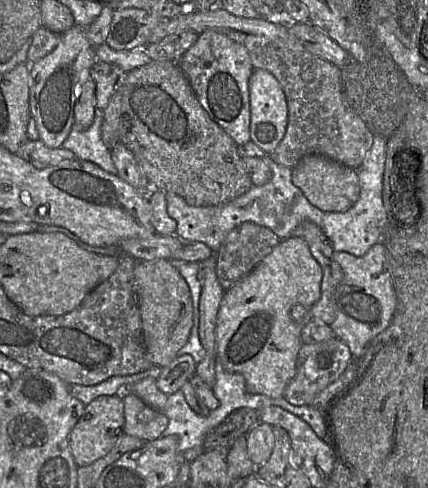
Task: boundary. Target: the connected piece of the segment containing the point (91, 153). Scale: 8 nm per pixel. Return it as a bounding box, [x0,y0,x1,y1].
[62,106,116,174]

